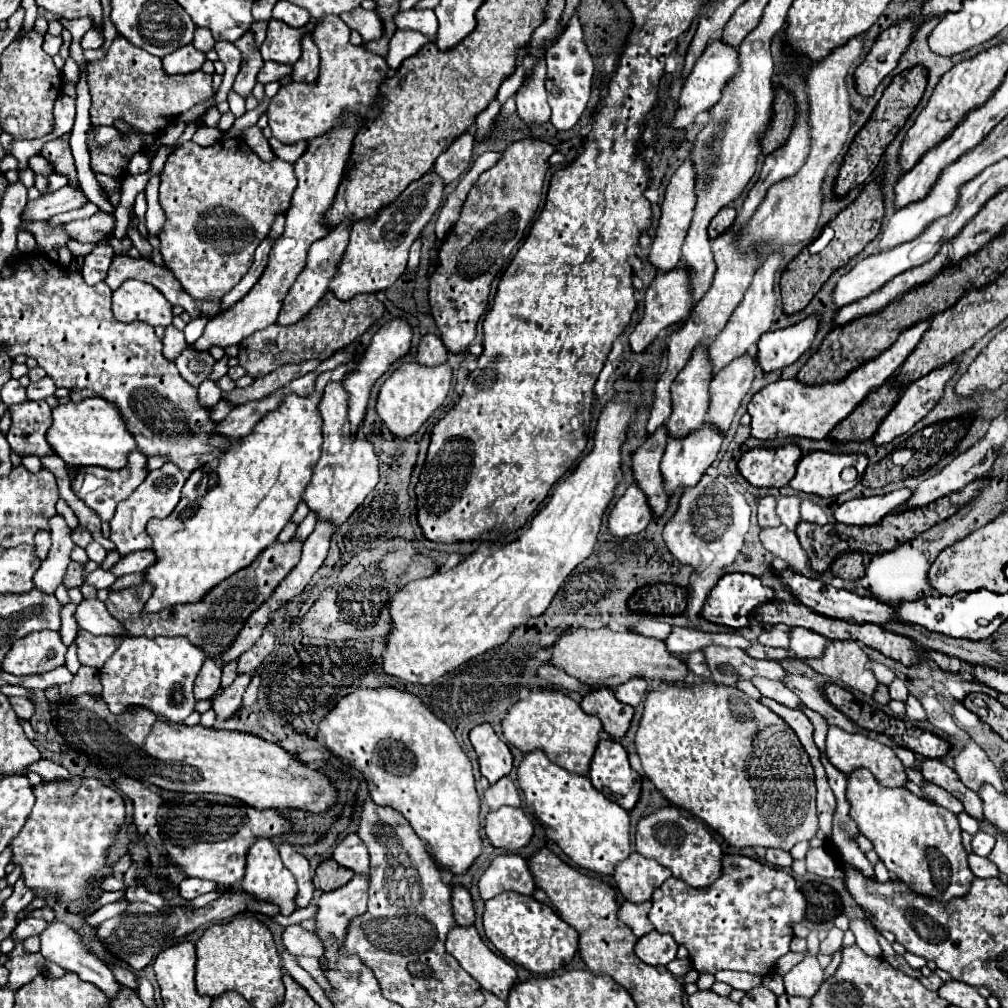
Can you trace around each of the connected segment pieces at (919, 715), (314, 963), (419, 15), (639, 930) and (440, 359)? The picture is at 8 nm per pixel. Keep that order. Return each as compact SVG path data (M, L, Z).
M912 694L908 696L908 700L904 704L906 704L908 720L912 720L912 722L924 722L926 720L926 712L924 712L922 704L918 704L918 700Z
M296 956L299 965L318 982L326 995L332 993L332 987L320 968L319 959L314 957Z
M408 10L400 12L396 26L402 30L418 30L430 38L436 36L436 14L434 10Z
M624 902L618 910L618 918L630 926L630 930L634 932L634 936L642 938L644 934L652 932L654 926L648 920L648 910L650 910L650 902L642 902L642 904L634 904L634 902Z
M428 334L422 338L420 342L420 348L418 348L418 364L422 366L438 366L438 364L444 364L448 358L448 352L442 344L442 340L438 340L434 334Z

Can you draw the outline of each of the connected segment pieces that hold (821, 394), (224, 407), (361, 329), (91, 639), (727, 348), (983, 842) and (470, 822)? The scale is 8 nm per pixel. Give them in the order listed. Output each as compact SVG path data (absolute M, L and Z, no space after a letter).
M928 322L916 324L914 328L908 328L902 332L902 336L884 350L878 358L862 364L856 372L850 372L848 378L834 384L822 384L822 386L804 386L798 380L778 380L762 388L758 394L754 394L752 402L748 404L748 414L752 416L752 436L758 440L774 440L774 438L810 438L810 440L822 440L828 436L828 432L842 422L846 416L854 412L854 408L874 390L880 388L886 380L890 380L900 364L908 358L908 354L914 350L922 334L928 330Z
M220 400L216 406L212 406L212 412L210 412L212 416L210 416L210 418L212 418L214 422L220 422L220 420L230 412L230 410L232 410L232 404L230 404L230 402Z
M330 292L322 298L322 302L312 308L304 320L290 328L280 328L278 324L272 324L270 328L262 332L254 332L254 336L248 336L238 348L238 360L240 366L246 370L248 376L260 378L282 364L302 364L312 358L326 360L334 352L350 346L358 336L362 336L372 324L376 324L384 314L384 304L376 298L376 294L362 294L354 296L354 300L348 300L346 304L334 300Z
M80 630L76 634L76 646L78 646L78 658L84 666L102 668L106 658L112 656L116 640L114 636L94 636L86 630Z
M770 254L762 266L758 268L758 272L754 274L754 280L750 284L750 288L744 294L744 300L736 306L734 314L730 316L726 328L714 338L714 342L708 346L708 358L712 364L712 374L716 376L716 372L720 372L726 364L730 364L734 358L744 356L746 352L750 352L762 334L766 334L770 330L772 318L774 318L774 308L776 308L776 294L774 294L774 274L778 270L782 262L782 254Z
M978 832L974 838L972 838L972 850L974 854L978 856L988 856L994 848L994 836L986 834L986 832Z
M360 688L344 696L336 708L318 724L318 742L346 764L358 768L368 782L372 800L400 812L416 836L426 842L426 852L454 874L464 874L482 852L480 836L480 800L474 788L474 774L468 756L456 742L448 724L436 718L418 696L396 688Z

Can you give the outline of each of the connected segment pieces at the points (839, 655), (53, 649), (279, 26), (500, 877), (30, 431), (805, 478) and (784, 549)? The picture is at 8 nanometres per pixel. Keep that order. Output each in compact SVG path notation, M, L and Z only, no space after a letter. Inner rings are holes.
M832 640L826 644L820 658L804 658L802 662L806 662L818 674L840 680L842 684L860 690L866 696L872 696L878 684L874 674L866 668L868 656L856 642Z
M34 632L12 644L2 660L2 670L16 676L42 674L62 666L66 650L58 632Z
M272 18L268 24L266 40L260 46L262 58L274 60L280 64L294 64L298 60L298 56L302 54L302 48L300 48L302 36L306 36L312 30L314 30L312 22L302 28L290 28L282 20Z
M502 854L492 860L488 870L482 874L480 882L482 900L490 900L506 890L532 896L536 890L534 876L528 870L528 862L518 854Z
M46 400L24 402L10 406L12 426L6 434L12 450L22 454L54 454L46 444L46 428L50 428L50 406Z
M810 452L800 458L796 476L788 484L798 492L832 498L852 490L860 482L866 466L868 466L868 458L864 454ZM844 468L856 468L858 478L854 482L844 482L840 478Z
M786 526L762 530L760 540L762 540L762 544L764 544L764 548L768 552L772 552L774 556L778 556L784 562L788 562L788 566L794 572L804 574L804 576L814 576L810 572L806 552L802 552L802 546L798 544L798 536L794 532L790 532Z

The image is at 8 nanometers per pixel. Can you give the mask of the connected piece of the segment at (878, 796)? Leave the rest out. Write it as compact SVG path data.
M864 768L854 770L848 776L848 800L852 804L850 816L854 816L854 820L858 822L860 834L864 834L874 844L874 850L880 856L880 860L886 864L886 868L894 872L898 880L902 880L912 892L938 900L940 904L948 904L950 900L962 898L968 894L974 874L968 868L968 854L960 842L962 830L958 824L958 818L952 812L948 812L946 808L938 804L930 804L914 796L906 788L882 788L874 780L874 776L866 772Z

